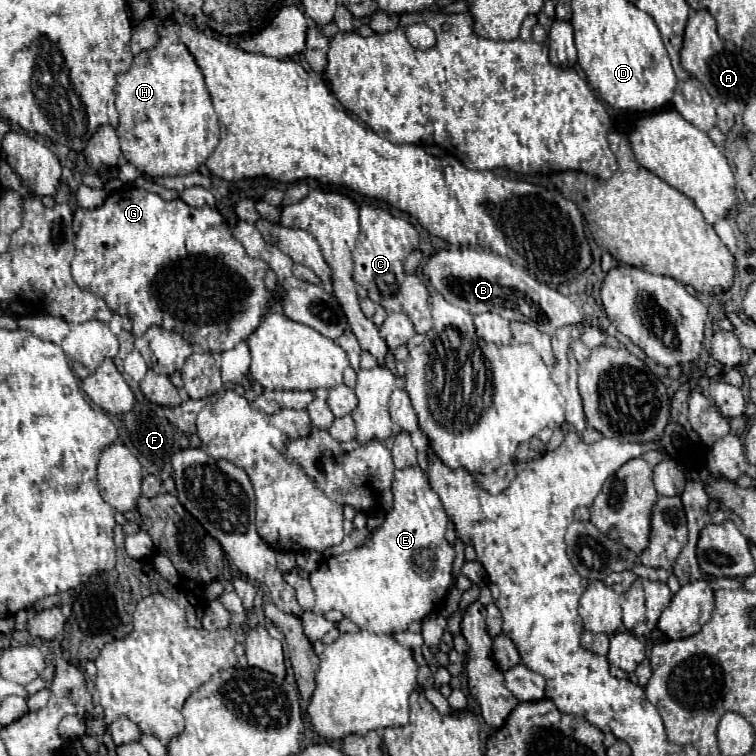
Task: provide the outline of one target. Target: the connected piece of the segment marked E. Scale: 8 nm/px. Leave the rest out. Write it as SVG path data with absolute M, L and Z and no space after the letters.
M420 466L394 472L394 504L384 524L362 546L332 556L308 580L316 594L316 614L340 610L348 620L372 634L404 632L410 622L426 618L454 584L454 548L446 542L448 514L430 488Z

